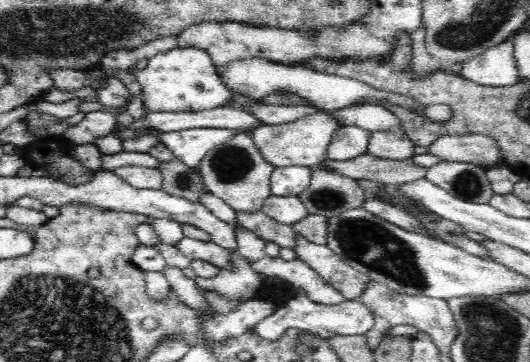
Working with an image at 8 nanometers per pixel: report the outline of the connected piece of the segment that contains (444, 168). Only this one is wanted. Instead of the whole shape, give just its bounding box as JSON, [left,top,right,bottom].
[424,161,495,204]

